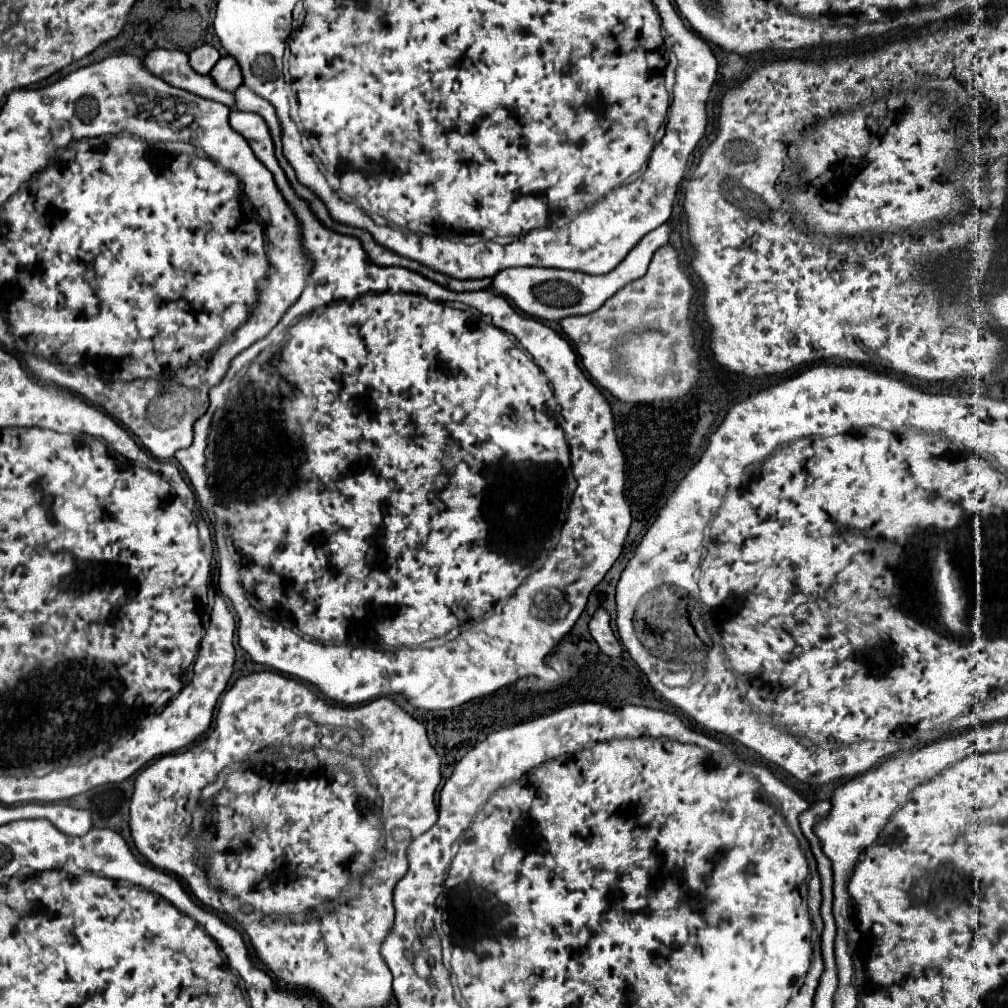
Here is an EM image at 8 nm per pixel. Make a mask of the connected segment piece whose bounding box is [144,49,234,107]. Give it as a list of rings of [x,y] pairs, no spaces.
[[[152,49],[144,57],[146,69],[150,69],[152,75],[160,77],[162,81],[182,87],[186,91],[192,91],[200,97],[216,99],[228,107],[234,107],[234,95],[220,89],[212,77],[198,75],[190,65],[188,65],[188,55],[184,51],[166,51],[166,49]]]

